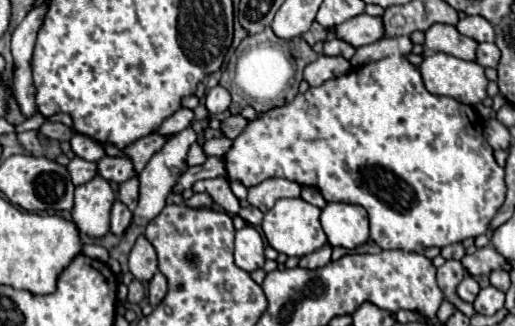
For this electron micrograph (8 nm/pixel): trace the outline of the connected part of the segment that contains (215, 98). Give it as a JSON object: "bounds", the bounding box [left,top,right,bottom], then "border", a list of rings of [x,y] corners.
{"bounds":[206,86,230,114],"border":[[[214,86],[206,92],[206,108],[210,114],[224,114],[230,106],[230,92],[224,86]]]}

